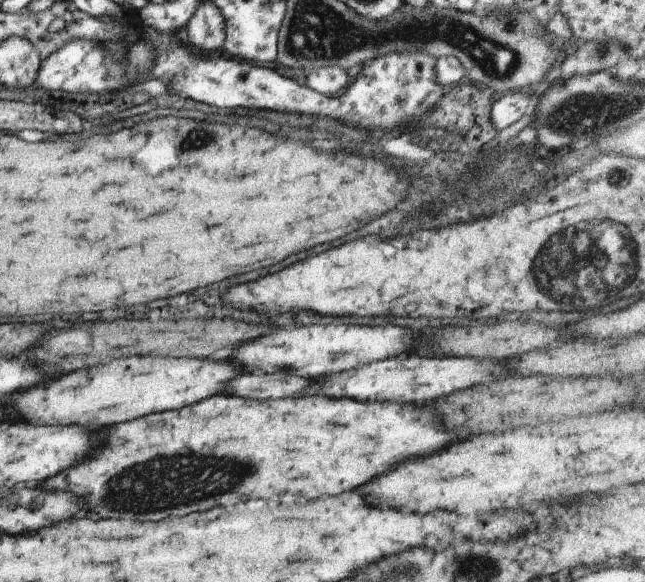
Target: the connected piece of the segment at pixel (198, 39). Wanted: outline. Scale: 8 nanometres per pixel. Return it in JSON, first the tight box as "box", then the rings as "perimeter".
{"box":[184,3,225,52],"perimeter":[[[202,3],[184,28],[187,42],[201,52],[222,49],[225,24],[221,11],[214,4]]]}

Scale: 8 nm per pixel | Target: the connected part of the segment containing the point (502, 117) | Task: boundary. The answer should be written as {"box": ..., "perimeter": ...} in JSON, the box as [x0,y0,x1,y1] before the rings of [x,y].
{"box":[490,91,531,132],"perimeter":[[[518,91],[498,96],[498,99],[493,101],[490,106],[490,121],[495,130],[497,132],[503,130],[509,124],[519,120],[522,113],[531,106],[530,99]]]}

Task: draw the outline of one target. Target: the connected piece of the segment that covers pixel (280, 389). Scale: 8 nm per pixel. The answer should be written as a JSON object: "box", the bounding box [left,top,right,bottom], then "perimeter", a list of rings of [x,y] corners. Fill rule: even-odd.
{"box":[225,372,309,400],"perimeter":[[[264,372],[239,373],[231,377],[225,384],[225,394],[251,398],[251,400],[269,400],[293,396],[309,386],[309,380],[299,376],[277,373],[268,375]]]}

